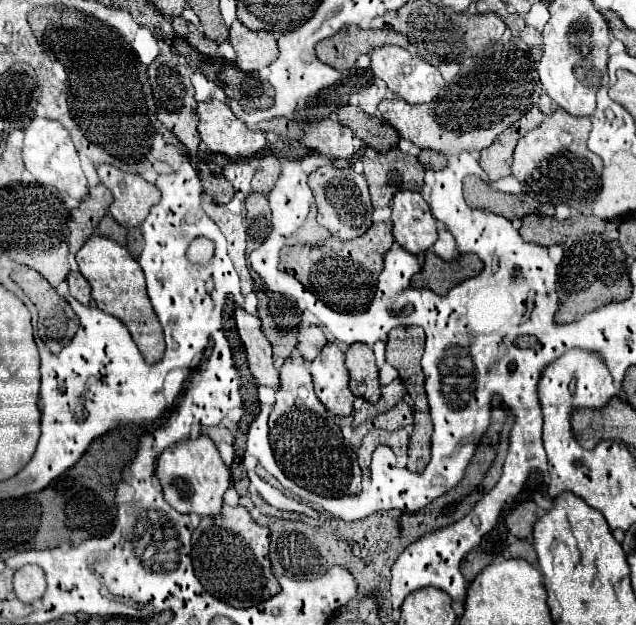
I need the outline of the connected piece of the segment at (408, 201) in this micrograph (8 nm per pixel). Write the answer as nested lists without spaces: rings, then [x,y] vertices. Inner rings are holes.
[[[403,190],[395,194],[391,208],[395,242],[411,254],[427,252],[437,240],[437,228],[423,196],[417,190]]]

